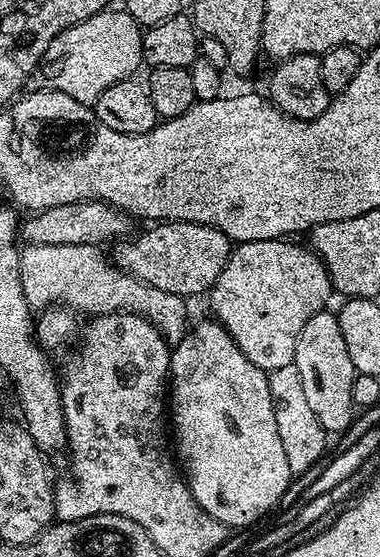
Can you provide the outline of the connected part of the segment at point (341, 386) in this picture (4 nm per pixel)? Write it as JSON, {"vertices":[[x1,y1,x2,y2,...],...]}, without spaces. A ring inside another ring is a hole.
{"vertices":[[323,310,312,314,308,322,304,322,304,330,296,338,296,354,294,363,300,370,300,382,304,382,304,394,308,398,308,406,312,406,312,414,325,428,327,433,342,432,354,420,354,378,355,371,352,358,348,358,348,345,344,342,344,334,340,334,340,322,333,311]]}

